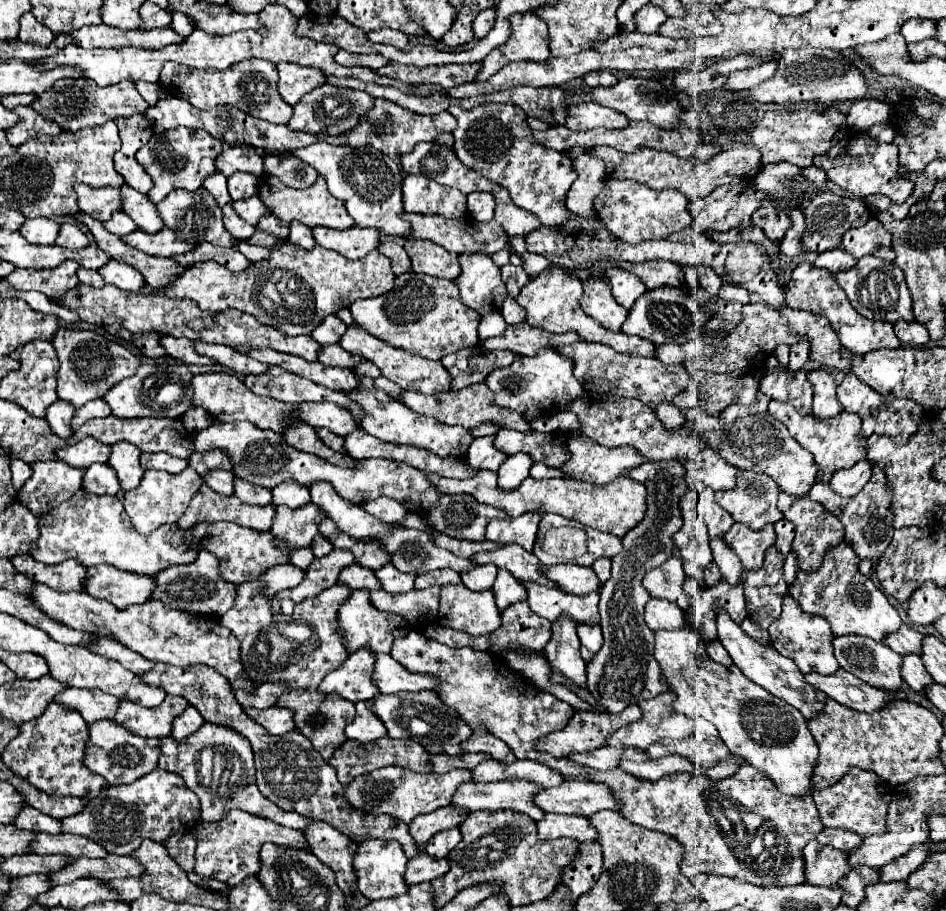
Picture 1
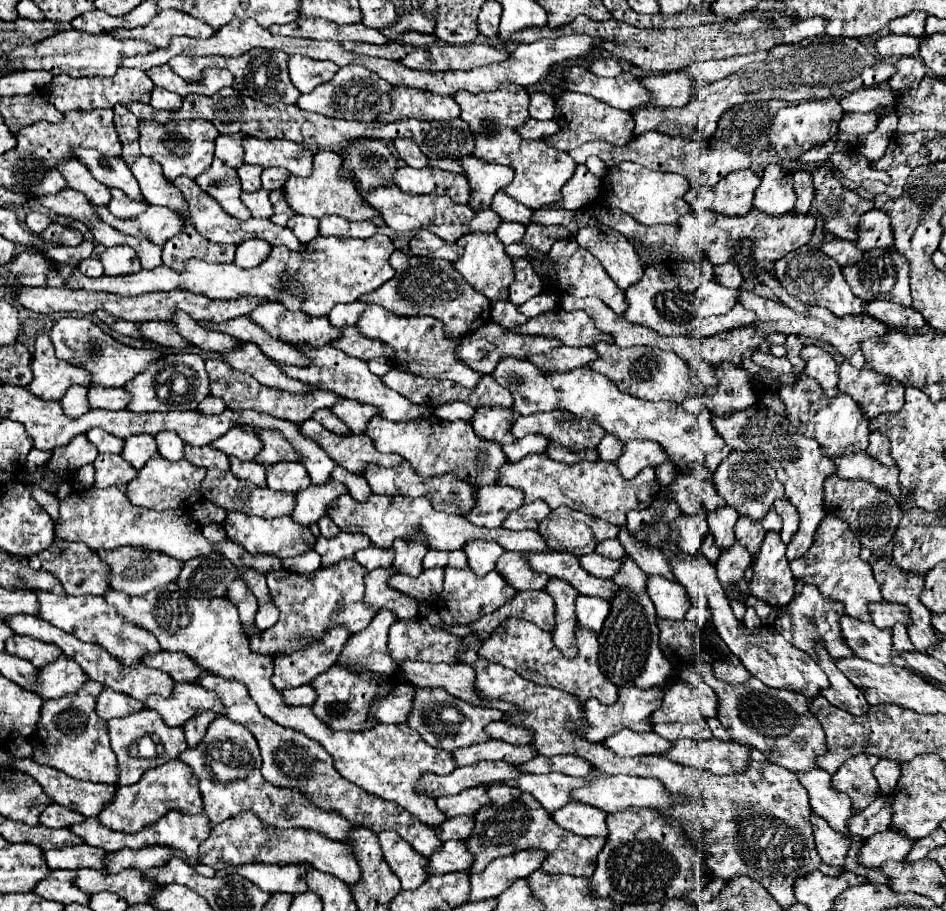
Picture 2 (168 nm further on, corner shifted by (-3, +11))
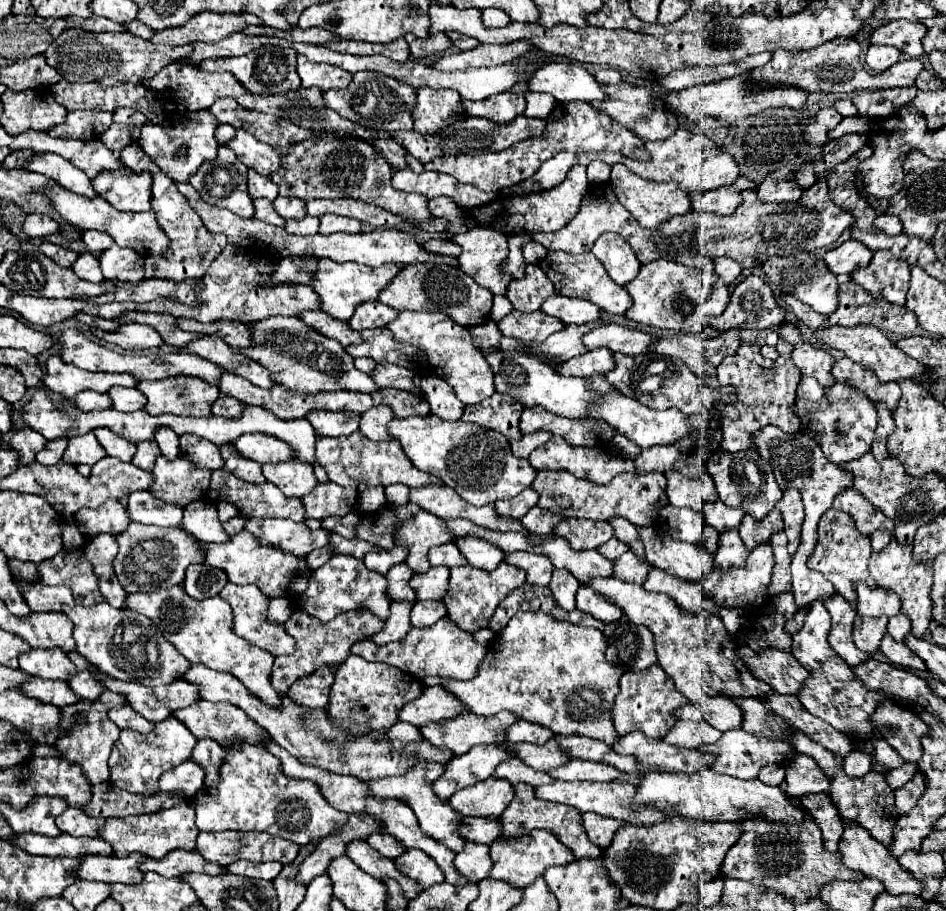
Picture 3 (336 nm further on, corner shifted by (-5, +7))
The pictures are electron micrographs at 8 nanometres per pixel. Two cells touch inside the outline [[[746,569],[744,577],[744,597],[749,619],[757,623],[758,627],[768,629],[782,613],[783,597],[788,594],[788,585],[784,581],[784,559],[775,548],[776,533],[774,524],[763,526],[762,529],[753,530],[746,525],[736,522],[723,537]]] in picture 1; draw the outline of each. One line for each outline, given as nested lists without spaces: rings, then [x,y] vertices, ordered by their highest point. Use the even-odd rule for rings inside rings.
[[[736,522],[723,537],[741,561],[746,571],[755,571],[763,566],[765,553],[776,543],[774,524],[753,530]]]
[[[772,546],[766,551],[763,566],[755,571],[746,571],[743,587],[746,609],[749,619],[757,623],[758,627],[768,629],[782,613],[783,597],[788,594],[788,585],[784,581],[784,559],[779,550]]]

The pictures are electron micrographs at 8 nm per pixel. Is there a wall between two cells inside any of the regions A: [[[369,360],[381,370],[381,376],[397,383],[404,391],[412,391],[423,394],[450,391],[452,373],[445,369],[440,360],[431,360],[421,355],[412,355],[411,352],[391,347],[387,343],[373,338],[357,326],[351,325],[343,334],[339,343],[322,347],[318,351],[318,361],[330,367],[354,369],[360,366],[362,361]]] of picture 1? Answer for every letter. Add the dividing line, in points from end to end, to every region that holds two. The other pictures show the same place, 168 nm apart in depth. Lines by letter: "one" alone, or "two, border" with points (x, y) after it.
A: two, border (339, 342), (344, 348), (364, 359)

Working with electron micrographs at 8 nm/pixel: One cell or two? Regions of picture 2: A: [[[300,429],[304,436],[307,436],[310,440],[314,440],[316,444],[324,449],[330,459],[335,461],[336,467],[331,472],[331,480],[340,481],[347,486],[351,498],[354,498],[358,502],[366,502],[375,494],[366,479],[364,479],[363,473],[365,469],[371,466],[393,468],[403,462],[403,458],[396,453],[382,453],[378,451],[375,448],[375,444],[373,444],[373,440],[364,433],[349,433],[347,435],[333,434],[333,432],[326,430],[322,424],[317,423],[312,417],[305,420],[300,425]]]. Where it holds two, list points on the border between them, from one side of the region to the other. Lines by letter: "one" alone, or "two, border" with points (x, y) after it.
A: two, border (336, 465), (340, 465), (352, 473), (362, 475)

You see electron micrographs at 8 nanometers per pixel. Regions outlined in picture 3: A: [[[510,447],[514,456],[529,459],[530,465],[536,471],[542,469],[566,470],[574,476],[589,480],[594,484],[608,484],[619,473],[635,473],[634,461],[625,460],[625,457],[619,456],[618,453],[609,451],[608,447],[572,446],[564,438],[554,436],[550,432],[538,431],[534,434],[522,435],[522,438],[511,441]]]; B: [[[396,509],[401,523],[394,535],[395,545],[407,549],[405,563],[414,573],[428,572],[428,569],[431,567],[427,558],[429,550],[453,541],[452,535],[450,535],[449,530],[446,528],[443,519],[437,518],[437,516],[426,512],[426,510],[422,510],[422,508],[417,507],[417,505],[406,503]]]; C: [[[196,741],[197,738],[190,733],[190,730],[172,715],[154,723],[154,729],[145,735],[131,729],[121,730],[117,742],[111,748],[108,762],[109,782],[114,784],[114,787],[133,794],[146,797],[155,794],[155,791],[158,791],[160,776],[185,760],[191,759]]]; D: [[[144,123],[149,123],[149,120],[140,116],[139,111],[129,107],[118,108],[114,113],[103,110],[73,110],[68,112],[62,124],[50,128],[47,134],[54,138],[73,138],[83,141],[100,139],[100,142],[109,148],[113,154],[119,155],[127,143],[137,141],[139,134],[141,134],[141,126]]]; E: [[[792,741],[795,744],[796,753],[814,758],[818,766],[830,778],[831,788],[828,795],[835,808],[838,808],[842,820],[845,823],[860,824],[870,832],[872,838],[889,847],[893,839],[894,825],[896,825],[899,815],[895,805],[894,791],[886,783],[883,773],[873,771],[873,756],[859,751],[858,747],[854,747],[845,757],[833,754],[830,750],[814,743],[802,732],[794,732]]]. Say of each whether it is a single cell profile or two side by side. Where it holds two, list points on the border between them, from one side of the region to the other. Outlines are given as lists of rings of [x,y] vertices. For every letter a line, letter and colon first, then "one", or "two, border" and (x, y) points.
A: two, border (552, 434), (544, 443), (536, 447), (529, 454), (529, 458)
B: one
C: one
D: two, border (113, 113), (111, 123), (99, 138)
E: two, border (844, 757), (842, 768), (849, 776), (858, 777), (872, 771)

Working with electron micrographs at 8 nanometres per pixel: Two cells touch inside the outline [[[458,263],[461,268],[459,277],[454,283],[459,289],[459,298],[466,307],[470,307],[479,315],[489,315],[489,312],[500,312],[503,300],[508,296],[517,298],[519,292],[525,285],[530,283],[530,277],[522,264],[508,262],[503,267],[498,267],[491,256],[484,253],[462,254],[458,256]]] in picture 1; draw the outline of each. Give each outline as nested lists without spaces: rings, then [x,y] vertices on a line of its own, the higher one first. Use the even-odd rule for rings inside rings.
[[[484,253],[462,254],[458,256],[458,263],[461,272],[454,283],[463,304],[482,316],[500,312],[508,294],[501,270],[491,256]]]
[[[508,262],[500,267],[503,284],[506,285],[507,294],[513,298],[519,296],[519,292],[525,285],[530,283],[530,277],[523,268],[522,264],[512,264]]]

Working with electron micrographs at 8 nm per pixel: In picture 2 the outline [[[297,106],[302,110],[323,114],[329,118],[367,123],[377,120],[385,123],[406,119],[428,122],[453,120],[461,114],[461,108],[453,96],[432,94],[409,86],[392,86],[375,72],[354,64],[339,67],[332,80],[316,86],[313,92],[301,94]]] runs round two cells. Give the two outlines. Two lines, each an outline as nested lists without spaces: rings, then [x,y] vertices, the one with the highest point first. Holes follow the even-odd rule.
[[[351,64],[339,67],[332,80],[316,86],[313,92],[301,94],[297,106],[302,110],[323,114],[329,118],[369,123],[392,111],[391,92],[394,88],[395,86],[380,78],[375,72],[364,66]]]
[[[395,86],[391,92],[392,111],[379,116],[380,122],[416,119],[425,121],[453,120],[461,114],[461,108],[453,96]]]

